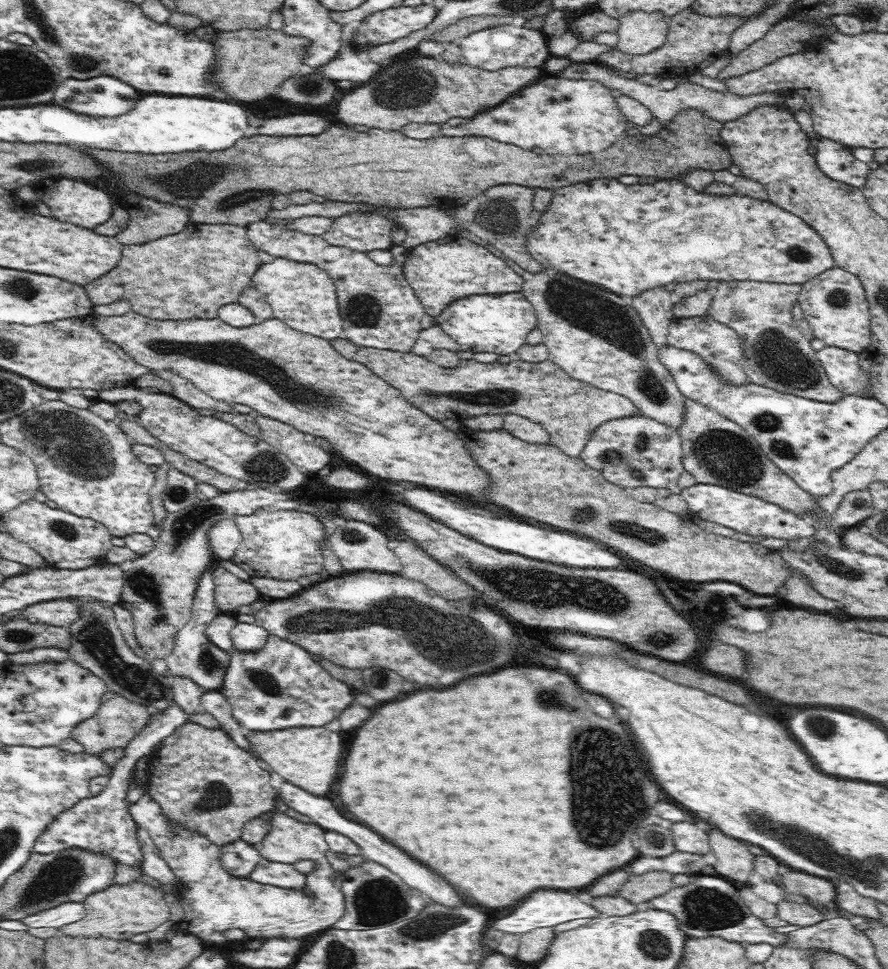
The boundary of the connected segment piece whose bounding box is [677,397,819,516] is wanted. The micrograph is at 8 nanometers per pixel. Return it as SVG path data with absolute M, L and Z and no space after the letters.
M684 399L687 404L683 424L677 429L683 443L683 468L697 480L698 483L723 486L730 490L740 491L742 494L761 498L766 502L776 503L778 506L794 513L810 514L819 509L816 497L802 490L783 470L780 470L760 448L758 441L750 437L740 425L720 416L716 410L710 410L700 403Z

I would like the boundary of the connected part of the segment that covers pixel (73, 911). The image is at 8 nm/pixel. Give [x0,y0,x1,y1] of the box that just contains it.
[21,902,85,928]

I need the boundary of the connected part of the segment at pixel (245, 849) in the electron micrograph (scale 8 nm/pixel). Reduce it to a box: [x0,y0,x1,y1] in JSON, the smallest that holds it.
[220,839,262,877]

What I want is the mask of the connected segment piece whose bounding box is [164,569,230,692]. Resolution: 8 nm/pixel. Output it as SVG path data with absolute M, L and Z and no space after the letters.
M208 569L202 572L202 576L196 582L198 588L194 592L194 600L192 600L192 616L184 629L176 633L176 641L171 655L164 658L168 670L167 677L186 677L190 678L194 683L200 685L204 692L222 691L224 676L228 662L230 660L229 652L218 649L209 643L209 639L205 636L207 625L222 614L215 603L215 584L212 578L212 570Z

